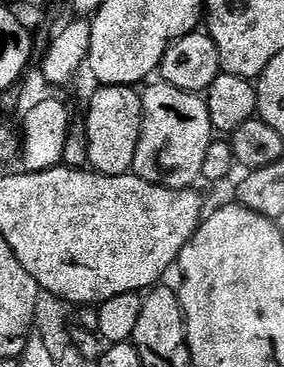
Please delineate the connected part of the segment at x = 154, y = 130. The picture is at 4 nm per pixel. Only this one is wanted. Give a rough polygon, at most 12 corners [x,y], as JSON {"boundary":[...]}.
{"boundary":[[141,91],[133,173],[188,190],[215,141],[205,97]]}

